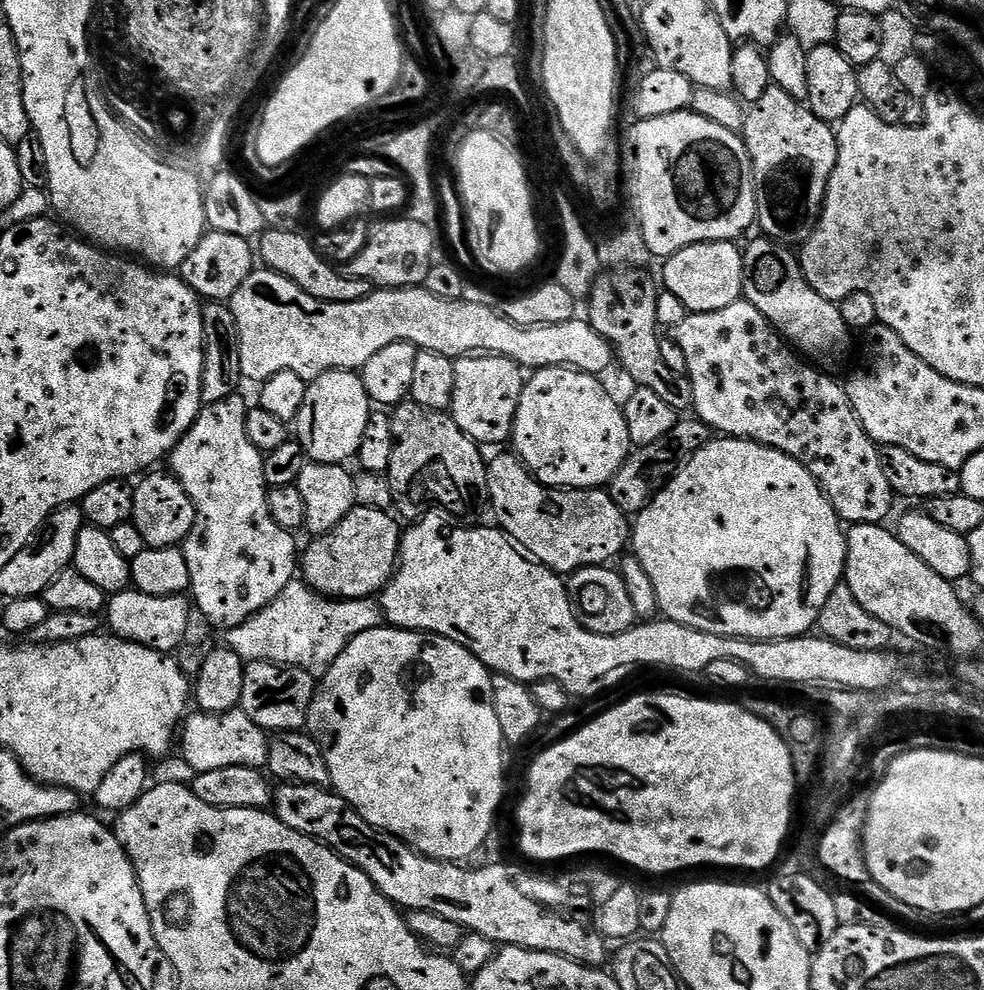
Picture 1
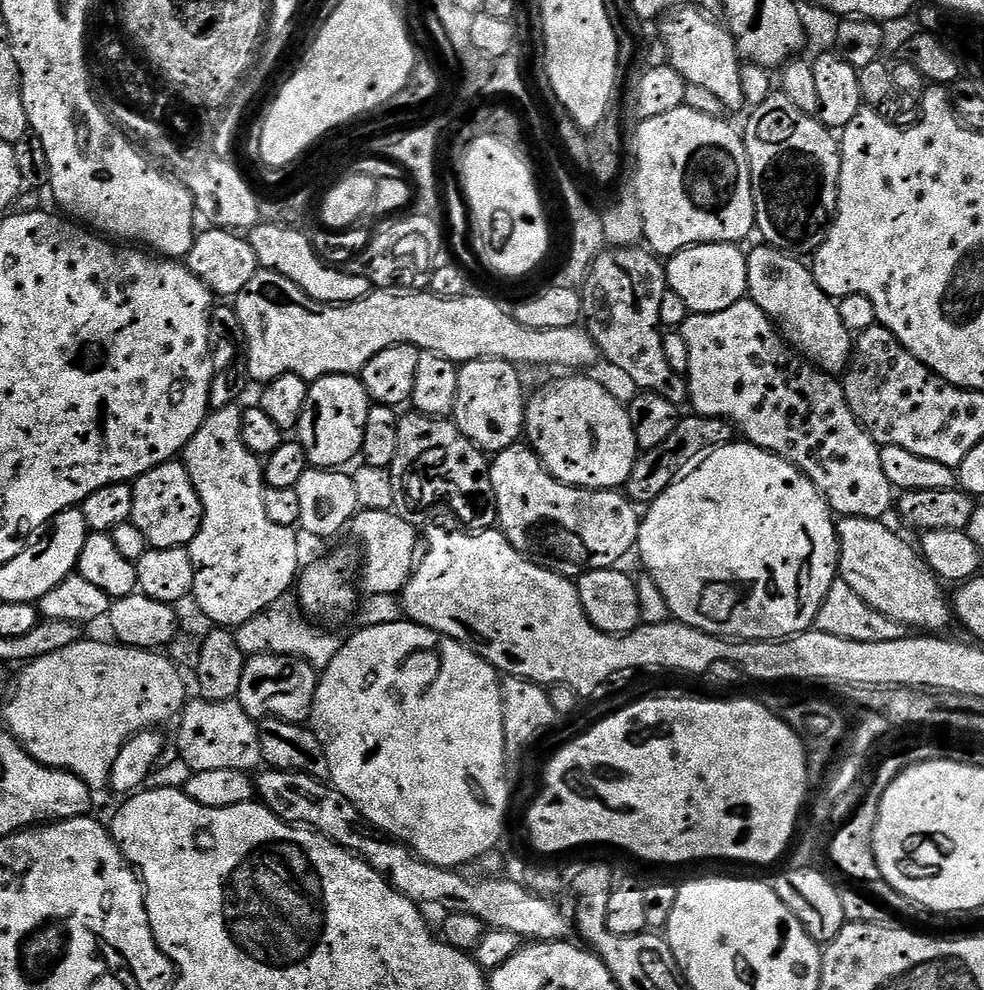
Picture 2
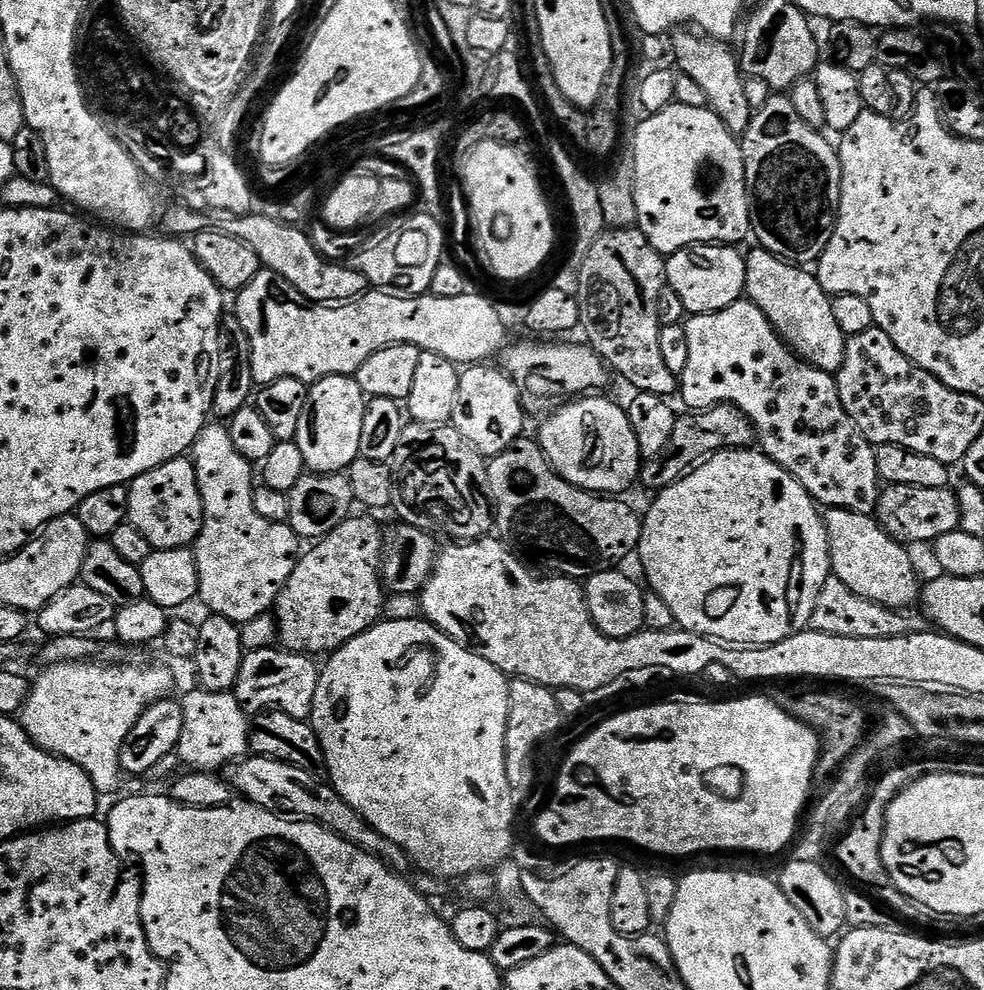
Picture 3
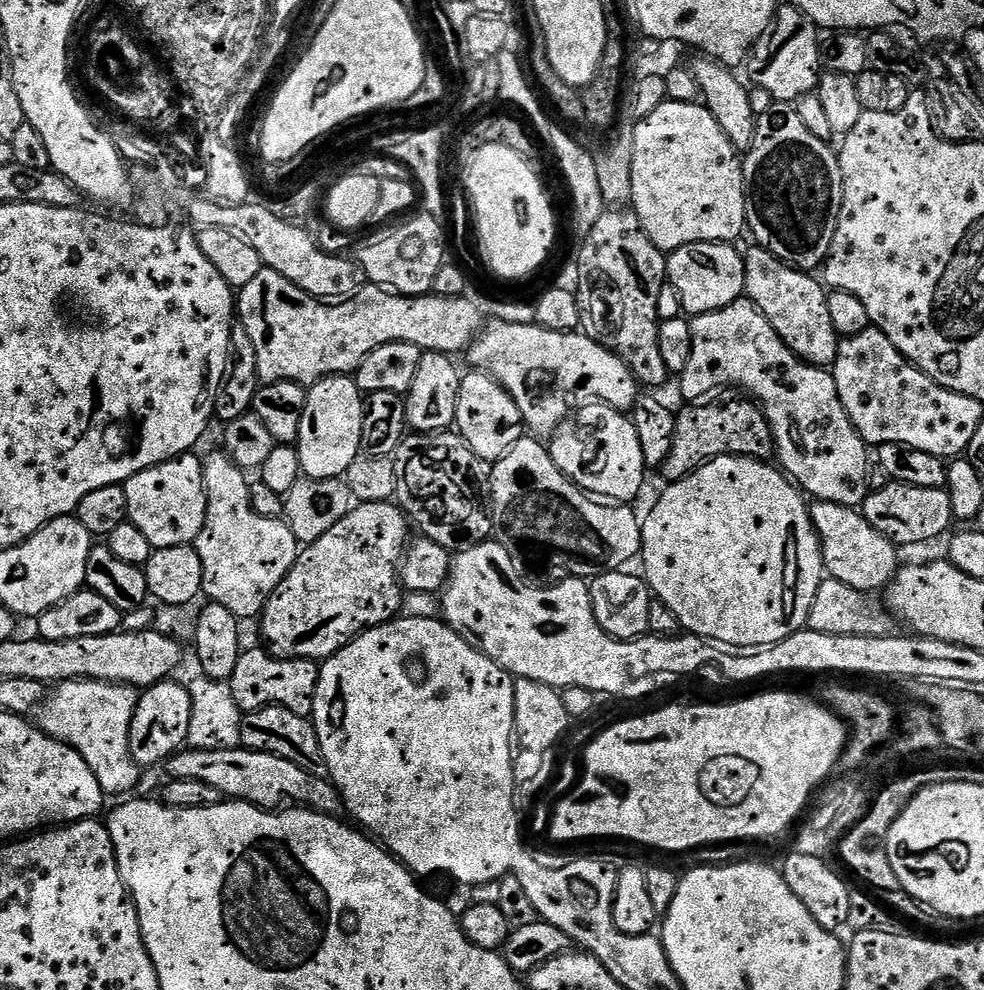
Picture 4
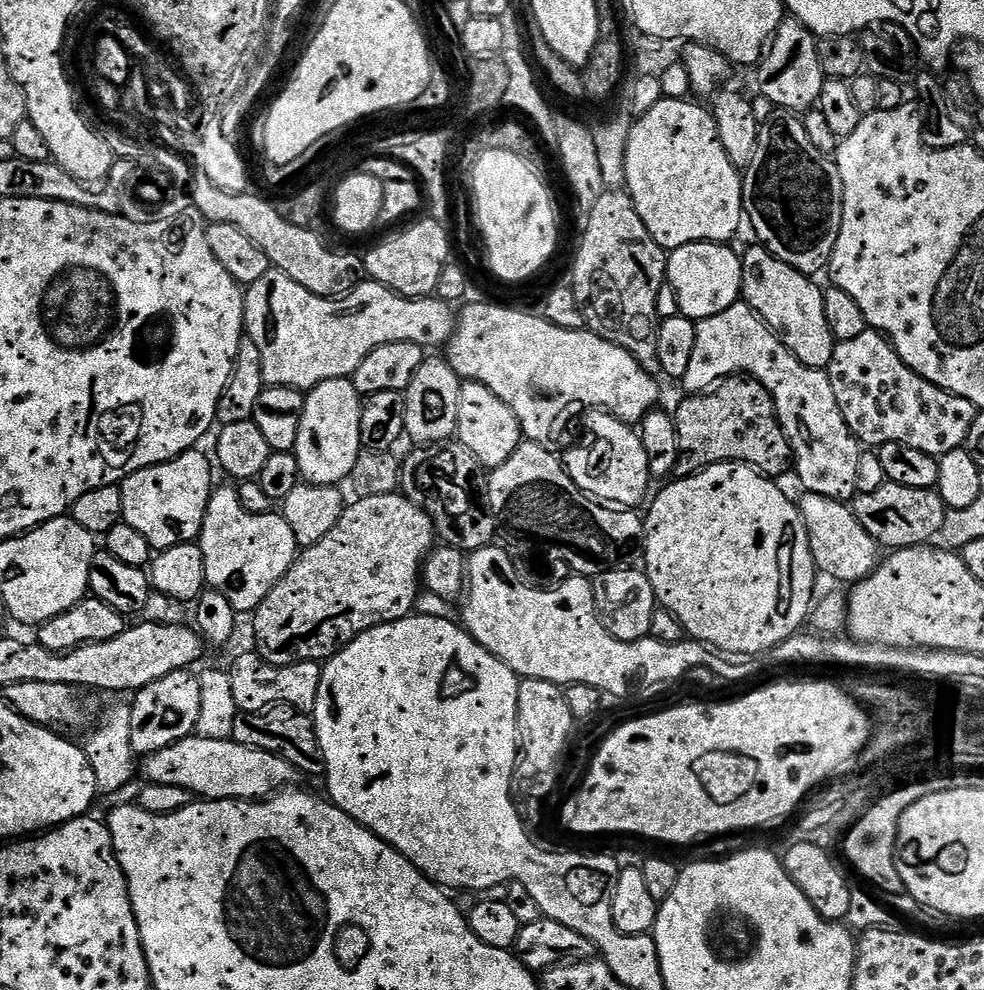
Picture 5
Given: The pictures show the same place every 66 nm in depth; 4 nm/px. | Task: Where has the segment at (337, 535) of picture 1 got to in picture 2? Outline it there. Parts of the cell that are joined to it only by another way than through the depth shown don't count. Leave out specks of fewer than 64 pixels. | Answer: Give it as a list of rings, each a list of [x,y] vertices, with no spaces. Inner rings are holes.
[[[361,511],[355,517],[354,529],[360,539],[362,549],[362,588],[368,596],[403,593],[409,578],[416,571],[418,549],[422,544],[422,536],[417,525],[412,524],[395,511],[369,512]],[[420,544],[420,545],[419,545]],[[364,547],[364,548],[363,548]],[[416,547],[417,552],[416,552]],[[365,588],[365,589],[364,589]]]

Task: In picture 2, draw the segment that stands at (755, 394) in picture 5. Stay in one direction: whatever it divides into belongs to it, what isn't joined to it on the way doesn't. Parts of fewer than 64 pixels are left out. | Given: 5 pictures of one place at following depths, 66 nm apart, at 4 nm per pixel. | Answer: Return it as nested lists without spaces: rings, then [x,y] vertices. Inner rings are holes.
[[[699,414],[685,415],[678,422],[674,434],[662,442],[662,446],[654,446],[654,450],[640,452],[636,457],[636,465],[630,474],[626,485],[626,495],[633,504],[647,506],[675,484],[685,475],[709,450],[720,447],[721,444],[733,443],[734,428],[729,421],[719,418],[709,418]]]

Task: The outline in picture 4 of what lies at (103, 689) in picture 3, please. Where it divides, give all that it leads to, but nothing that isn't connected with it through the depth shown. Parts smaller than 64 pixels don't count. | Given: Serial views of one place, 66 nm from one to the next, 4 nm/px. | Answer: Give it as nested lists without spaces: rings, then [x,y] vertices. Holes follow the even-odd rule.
[[[65,680],[51,689],[50,695],[38,709],[38,727],[50,738],[63,744],[69,744],[82,758],[86,758],[86,766],[94,770],[94,778],[98,778],[98,786],[102,786],[105,797],[123,797],[140,780],[142,769],[130,758],[128,735],[130,722],[134,718],[134,710],[138,699],[137,689],[127,684],[107,684],[104,680]]]

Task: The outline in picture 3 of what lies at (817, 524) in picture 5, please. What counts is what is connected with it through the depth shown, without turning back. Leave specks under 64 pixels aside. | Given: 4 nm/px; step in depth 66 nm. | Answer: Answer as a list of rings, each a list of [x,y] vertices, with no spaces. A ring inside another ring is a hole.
[[[830,508],[823,513],[830,542],[831,575],[837,576],[854,592],[872,603],[897,610],[908,610],[922,594],[922,580],[916,577],[912,556],[880,525],[879,520],[863,512]]]

